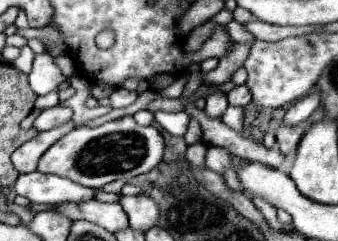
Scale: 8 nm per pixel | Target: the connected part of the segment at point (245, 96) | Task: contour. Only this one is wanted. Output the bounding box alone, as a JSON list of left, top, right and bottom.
[230,86,252,108]

